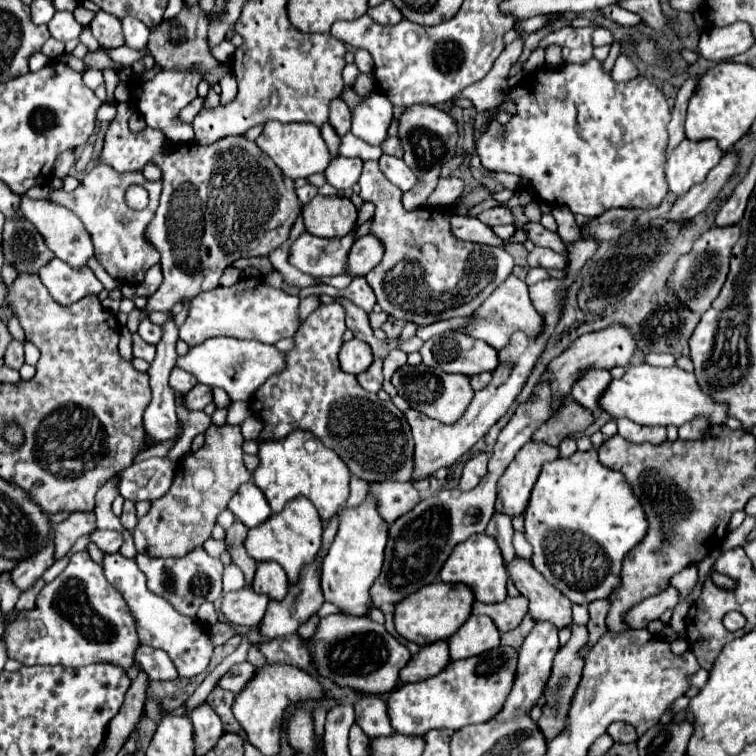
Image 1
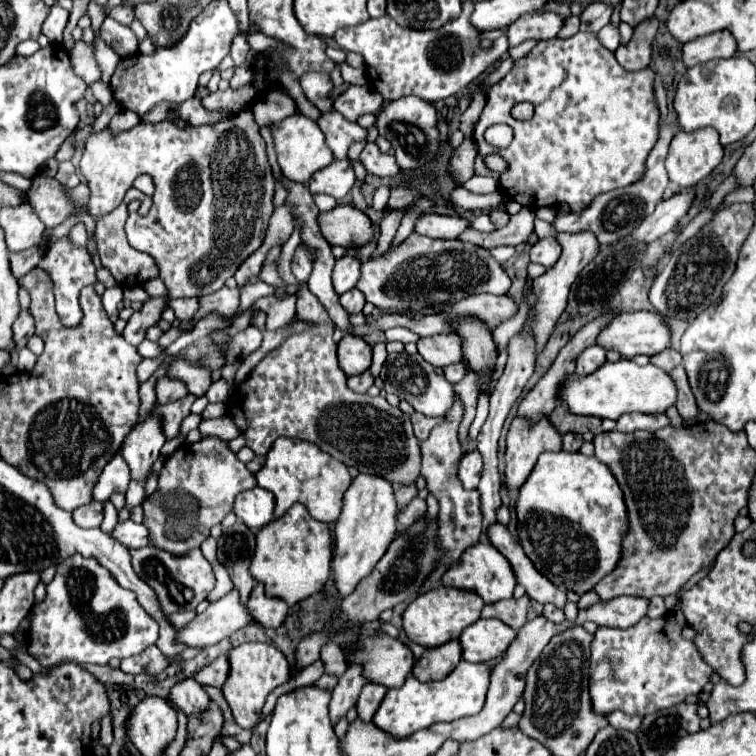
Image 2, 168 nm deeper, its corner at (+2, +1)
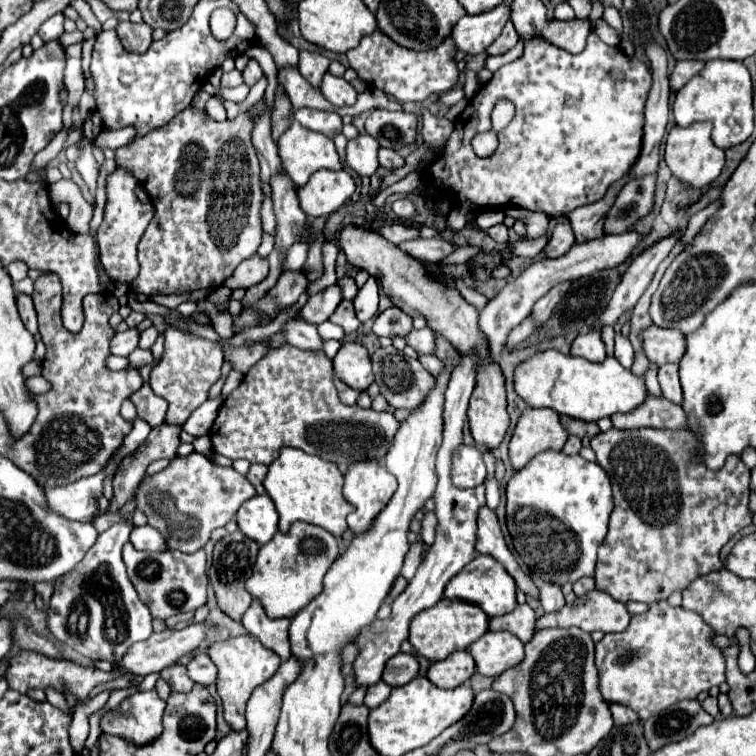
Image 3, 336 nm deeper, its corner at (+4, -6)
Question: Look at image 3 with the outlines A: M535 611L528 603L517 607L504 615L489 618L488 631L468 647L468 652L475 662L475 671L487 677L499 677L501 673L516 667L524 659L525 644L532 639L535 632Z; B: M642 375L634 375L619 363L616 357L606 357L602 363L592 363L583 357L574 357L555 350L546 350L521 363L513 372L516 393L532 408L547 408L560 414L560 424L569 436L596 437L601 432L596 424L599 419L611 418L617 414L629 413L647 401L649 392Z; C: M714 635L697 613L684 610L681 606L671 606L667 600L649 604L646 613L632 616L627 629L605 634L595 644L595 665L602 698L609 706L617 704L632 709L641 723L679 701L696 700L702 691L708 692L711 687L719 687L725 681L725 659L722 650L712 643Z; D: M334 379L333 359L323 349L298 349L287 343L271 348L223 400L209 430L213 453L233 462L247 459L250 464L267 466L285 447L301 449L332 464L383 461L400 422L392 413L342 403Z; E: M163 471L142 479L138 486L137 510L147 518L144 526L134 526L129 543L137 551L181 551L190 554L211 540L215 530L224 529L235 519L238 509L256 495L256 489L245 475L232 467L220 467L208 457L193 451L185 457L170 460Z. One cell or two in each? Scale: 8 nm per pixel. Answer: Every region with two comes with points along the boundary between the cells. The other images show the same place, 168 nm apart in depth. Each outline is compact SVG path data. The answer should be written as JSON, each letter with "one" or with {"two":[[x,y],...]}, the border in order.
{"A":{"two":[[488,630],[508,630],[525,643]]},"B":{"two":[[560,416],[563,414],[579,420],[595,422]]},"C":"one","D":"one","E":{"two":[[147,524],[160,533],[168,549]]}}

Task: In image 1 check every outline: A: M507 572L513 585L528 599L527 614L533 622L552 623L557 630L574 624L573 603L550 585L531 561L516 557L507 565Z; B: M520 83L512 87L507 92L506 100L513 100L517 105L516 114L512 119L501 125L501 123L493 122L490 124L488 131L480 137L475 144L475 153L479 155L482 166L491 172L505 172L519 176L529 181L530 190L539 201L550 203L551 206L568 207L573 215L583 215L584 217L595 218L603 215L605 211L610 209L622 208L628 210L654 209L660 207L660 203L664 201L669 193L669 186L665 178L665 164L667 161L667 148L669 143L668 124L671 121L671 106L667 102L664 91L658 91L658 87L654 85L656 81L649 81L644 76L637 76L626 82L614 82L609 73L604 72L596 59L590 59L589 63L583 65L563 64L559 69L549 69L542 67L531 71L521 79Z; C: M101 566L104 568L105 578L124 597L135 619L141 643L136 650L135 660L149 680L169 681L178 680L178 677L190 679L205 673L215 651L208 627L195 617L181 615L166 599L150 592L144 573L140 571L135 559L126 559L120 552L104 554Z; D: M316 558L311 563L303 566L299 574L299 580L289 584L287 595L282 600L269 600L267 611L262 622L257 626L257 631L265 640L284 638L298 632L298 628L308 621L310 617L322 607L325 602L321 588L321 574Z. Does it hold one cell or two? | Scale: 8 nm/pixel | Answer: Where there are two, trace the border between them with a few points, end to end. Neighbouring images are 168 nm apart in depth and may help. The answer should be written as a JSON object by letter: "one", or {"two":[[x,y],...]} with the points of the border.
{"A":"one","B":"one","C":{"two":[[141,644],[161,648],[172,660],[179,676]]},"D":"one"}

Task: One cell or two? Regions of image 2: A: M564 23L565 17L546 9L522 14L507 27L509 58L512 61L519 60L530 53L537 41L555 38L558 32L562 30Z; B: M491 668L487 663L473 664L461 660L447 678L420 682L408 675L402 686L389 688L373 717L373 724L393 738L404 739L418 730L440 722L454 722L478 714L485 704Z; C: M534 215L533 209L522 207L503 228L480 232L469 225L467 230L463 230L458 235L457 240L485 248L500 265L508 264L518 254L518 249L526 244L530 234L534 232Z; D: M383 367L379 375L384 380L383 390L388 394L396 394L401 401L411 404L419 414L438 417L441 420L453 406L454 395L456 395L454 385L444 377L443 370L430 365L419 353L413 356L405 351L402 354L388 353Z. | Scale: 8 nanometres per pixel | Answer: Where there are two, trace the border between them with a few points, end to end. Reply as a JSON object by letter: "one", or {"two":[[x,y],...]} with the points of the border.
{"A":{"two":[[536,41],[528,38],[509,47]]},"B":"one","C":{"two":[[518,248],[512,245],[497,245],[489,250]]},"D":"one"}

